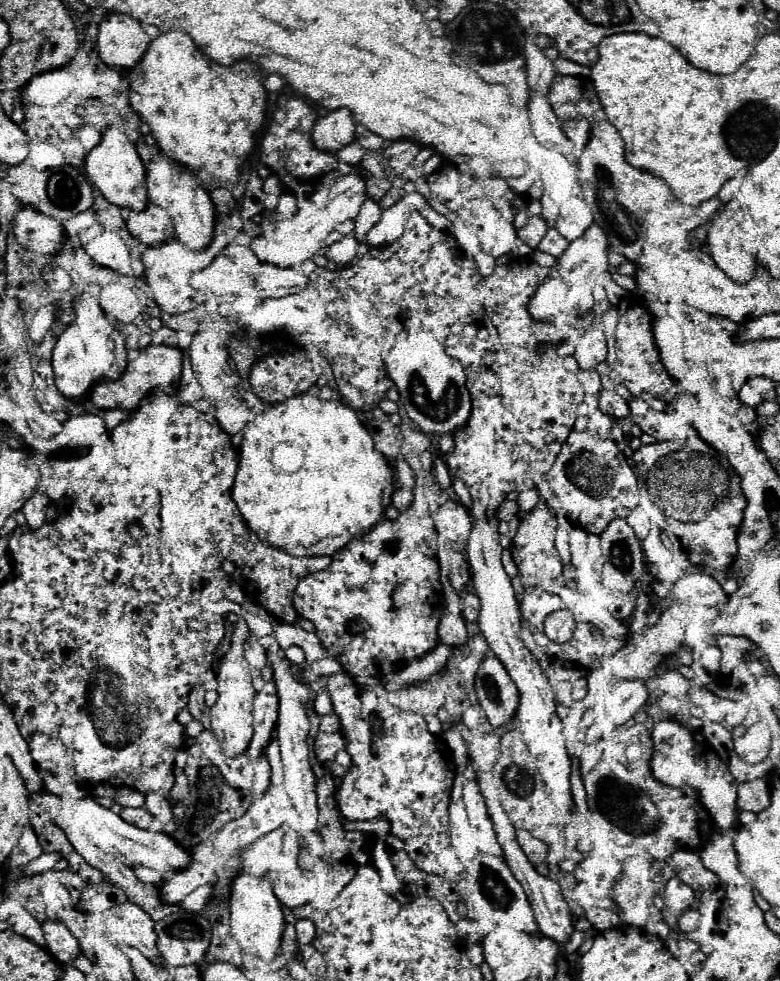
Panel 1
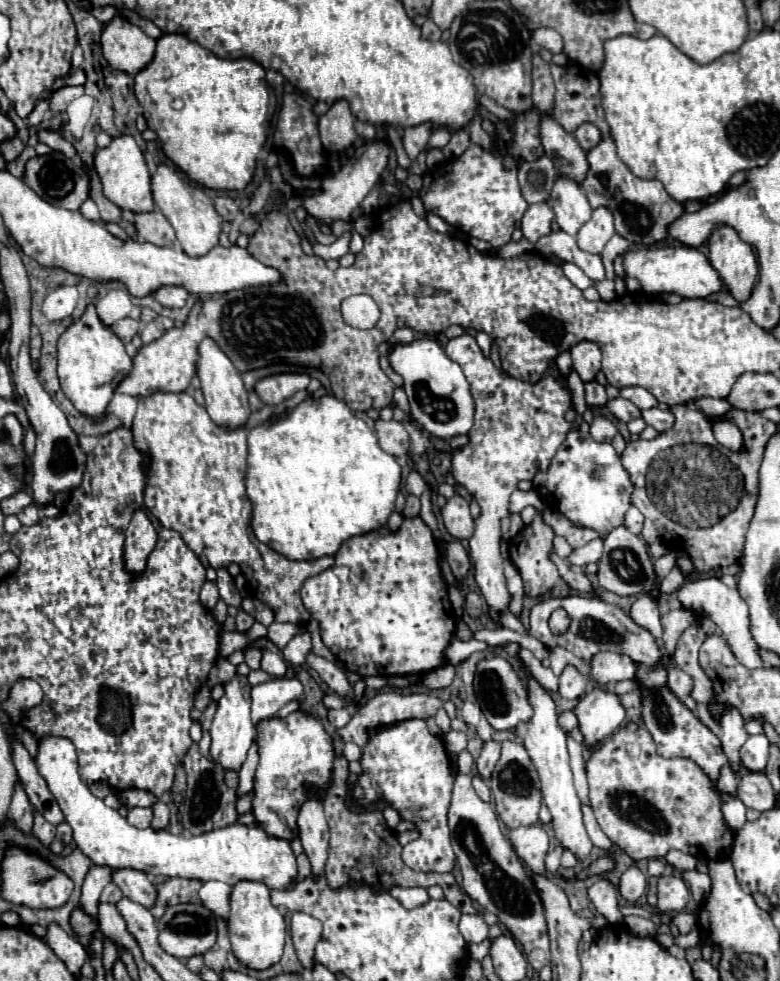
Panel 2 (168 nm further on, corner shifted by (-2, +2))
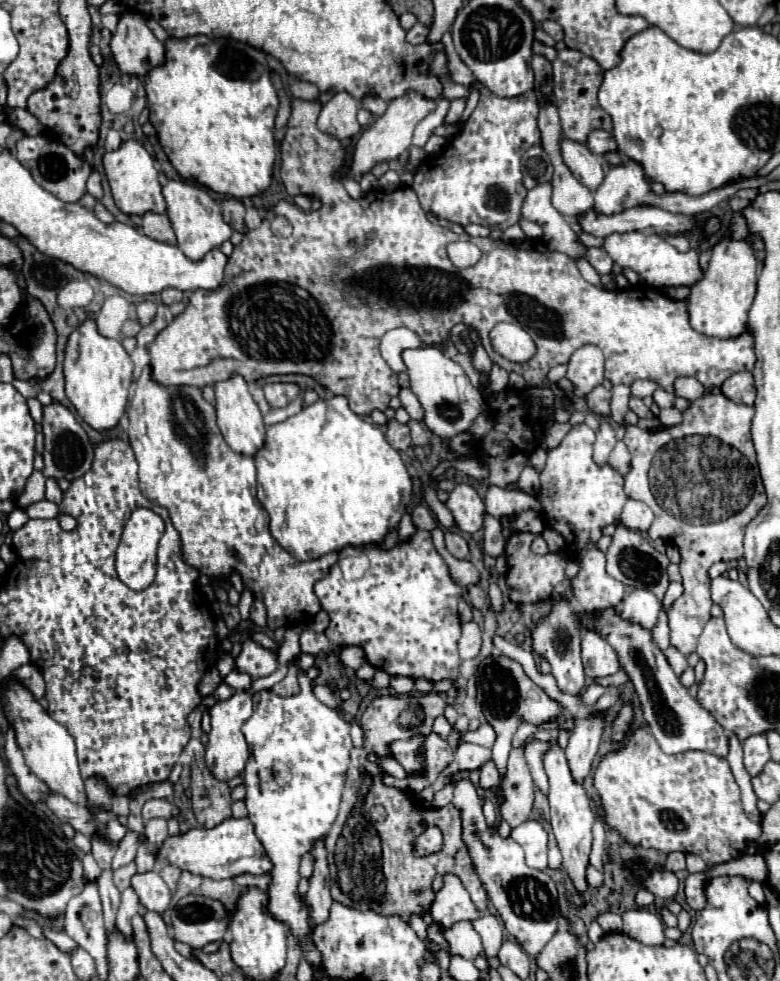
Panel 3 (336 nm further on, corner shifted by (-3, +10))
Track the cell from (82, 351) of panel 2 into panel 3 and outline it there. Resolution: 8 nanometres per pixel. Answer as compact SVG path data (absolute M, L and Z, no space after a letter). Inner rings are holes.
M94 318L84 320L66 342L64 356L64 378L66 378L66 396L74 404L76 412L90 424L94 430L110 430L118 424L122 412L128 404L130 384L132 384L134 364L120 344L120 340L104 338Z

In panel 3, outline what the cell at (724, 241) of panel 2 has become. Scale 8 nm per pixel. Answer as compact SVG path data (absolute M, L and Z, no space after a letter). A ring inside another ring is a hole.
M730 236L722 238L712 248L704 280L692 286L688 298L692 328L708 336L720 338L738 336L740 332L744 332L748 324L748 308L752 306L754 294L756 294L756 256L752 246L744 240L734 240Z

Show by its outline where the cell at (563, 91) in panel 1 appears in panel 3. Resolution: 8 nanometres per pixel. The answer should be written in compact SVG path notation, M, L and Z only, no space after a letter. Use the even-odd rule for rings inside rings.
M566 48L564 52L556 54L552 68L554 68L554 104L560 114L564 136L576 142L586 142L588 132L596 128L612 132L612 120L598 104L598 88L602 84L604 70L596 64L596 60L582 52Z

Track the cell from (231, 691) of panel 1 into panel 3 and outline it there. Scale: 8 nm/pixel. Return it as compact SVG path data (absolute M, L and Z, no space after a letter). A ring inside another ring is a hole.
M234 692L228 700L216 702L210 708L212 730L208 734L208 744L206 744L206 764L218 780L230 780L230 778L242 774L242 770L248 762L248 756L250 756L246 738L242 734L242 724L250 716L252 716L252 694L248 694L248 692Z

